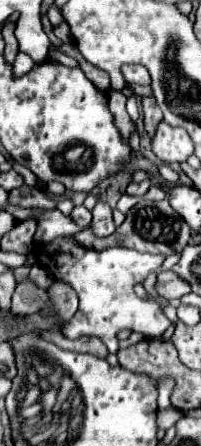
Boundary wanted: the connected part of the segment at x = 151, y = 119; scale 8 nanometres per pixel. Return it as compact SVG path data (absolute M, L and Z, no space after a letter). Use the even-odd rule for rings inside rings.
M149 95L149 97L143 97L143 99L141 99L141 103L143 103L145 129L147 129L149 137L153 137L157 123L163 119L163 113L161 113L161 109L157 107L157 103L155 103L155 97L153 97L153 95Z

